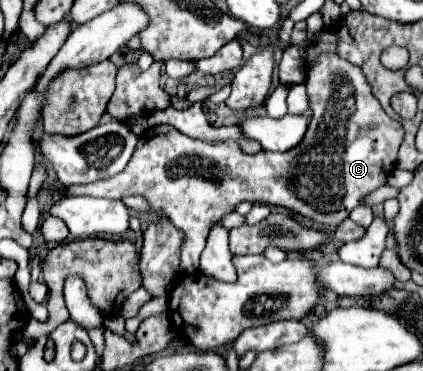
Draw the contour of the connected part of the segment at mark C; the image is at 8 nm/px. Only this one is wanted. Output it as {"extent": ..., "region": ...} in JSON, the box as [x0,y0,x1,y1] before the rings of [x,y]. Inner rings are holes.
{"extent":[67,28,403,282],"region":[[[323,28],[315,40],[305,40],[297,46],[307,66],[307,96],[309,108],[313,110],[313,116],[311,110],[303,112],[303,116],[311,120],[309,130],[297,148],[289,152],[259,152],[263,148],[259,148],[255,140],[243,138],[237,126],[211,126],[197,104],[187,110],[167,108],[153,112],[147,118],[149,126],[155,128],[149,128],[141,136],[133,158],[121,174],[85,186],[71,186],[67,196],[115,200],[143,196],[153,210],[165,212],[171,222],[185,232],[181,272],[197,272],[201,256],[201,272],[223,282],[237,282],[237,270],[233,266],[233,254],[229,252],[229,230],[223,224],[213,224],[233,212],[239,202],[247,200],[287,208],[311,220],[317,228],[337,228],[349,218],[353,208],[363,204],[367,194],[387,184],[389,174],[395,170],[397,152],[403,142],[401,122],[385,114],[379,100],[373,96],[363,70],[343,60],[337,54],[337,44],[337,32]],[[223,140],[235,140],[239,146]],[[239,148],[257,154],[245,154]]]}

